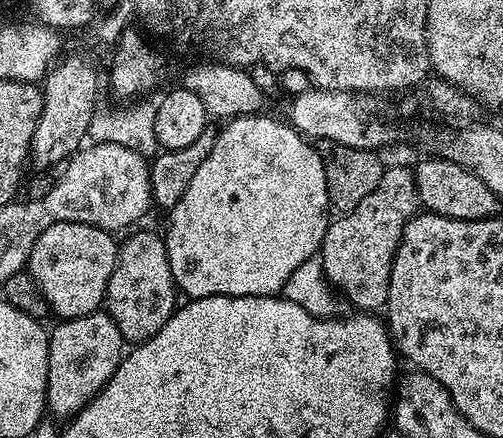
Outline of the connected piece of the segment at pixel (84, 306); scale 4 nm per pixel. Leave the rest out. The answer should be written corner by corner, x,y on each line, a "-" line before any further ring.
65,221
49,225
41,237
31,246
26,270
41,289
45,301
60,320
85,317
100,310
107,297
109,277
113,277
115,262
119,256
119,243
110,231

